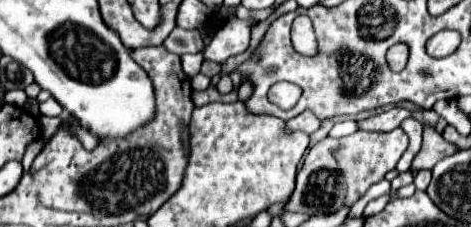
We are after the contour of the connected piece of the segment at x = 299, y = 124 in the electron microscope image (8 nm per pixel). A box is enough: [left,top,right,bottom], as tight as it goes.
[285,111,319,133]

